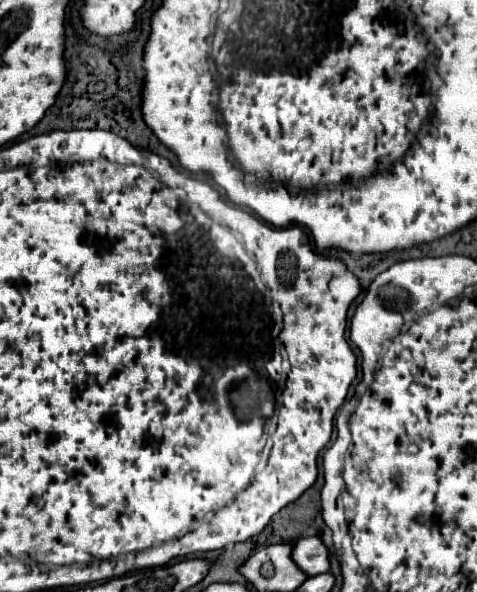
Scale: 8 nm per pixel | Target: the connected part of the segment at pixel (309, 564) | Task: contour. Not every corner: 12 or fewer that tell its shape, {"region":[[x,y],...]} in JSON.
{"region":[[320,537],[298,539],[292,559],[308,575],[330,571]]}

